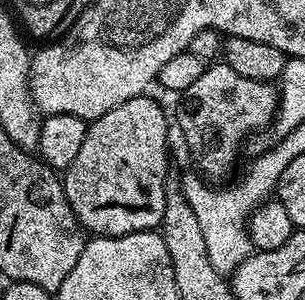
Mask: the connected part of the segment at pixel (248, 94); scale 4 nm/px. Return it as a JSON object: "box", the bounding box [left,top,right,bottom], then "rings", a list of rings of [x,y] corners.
{"box":[178,61,278,181],"rings":[[[223,61],[207,66],[178,100],[178,127],[182,130],[182,139],[199,167],[195,168],[214,181],[221,180],[218,179],[221,175],[233,169],[238,147],[240,151],[244,137],[253,132],[250,130],[269,127],[278,109],[278,91],[273,82],[242,77]]]}

